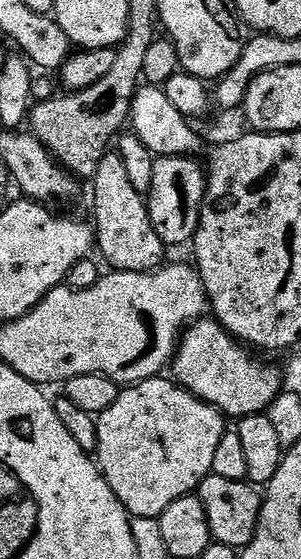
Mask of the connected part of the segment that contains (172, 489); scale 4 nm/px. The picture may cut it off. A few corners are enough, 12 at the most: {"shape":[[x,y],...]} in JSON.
{"shape":[[166,376],[97,415],[96,461],[133,517],[211,474],[225,414]]}

